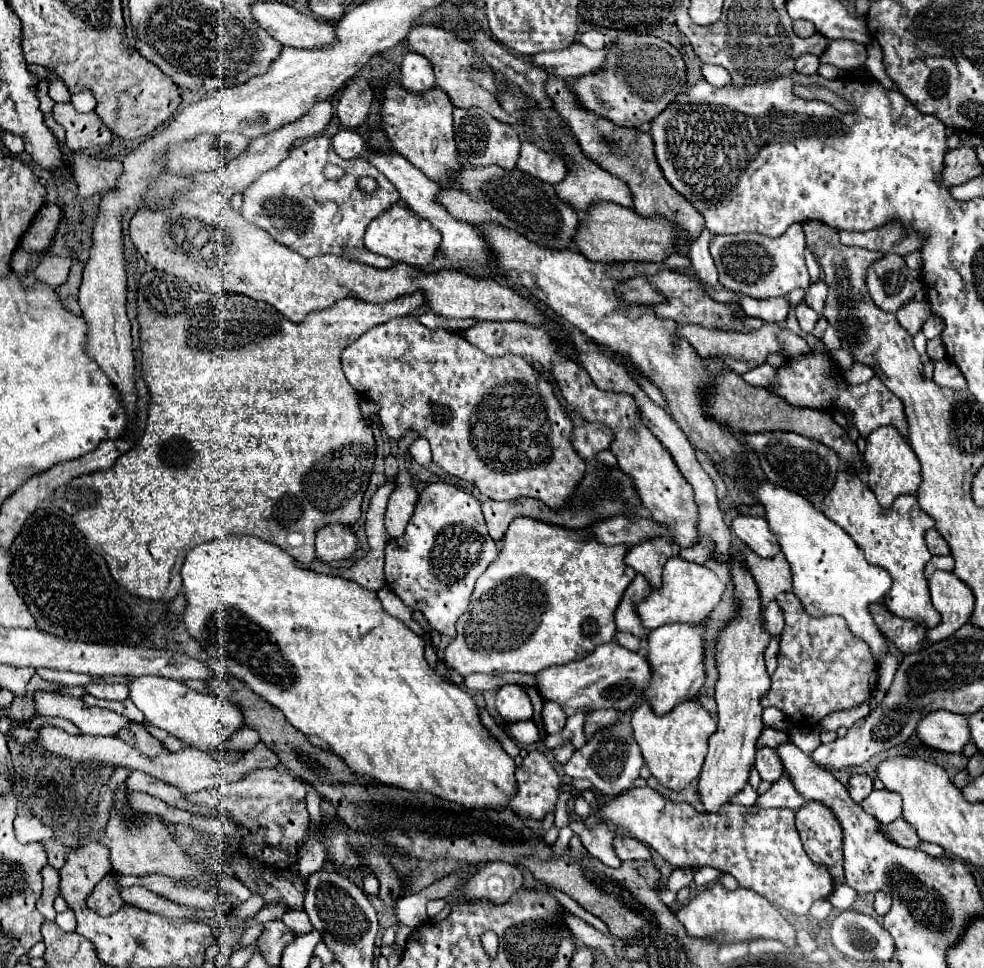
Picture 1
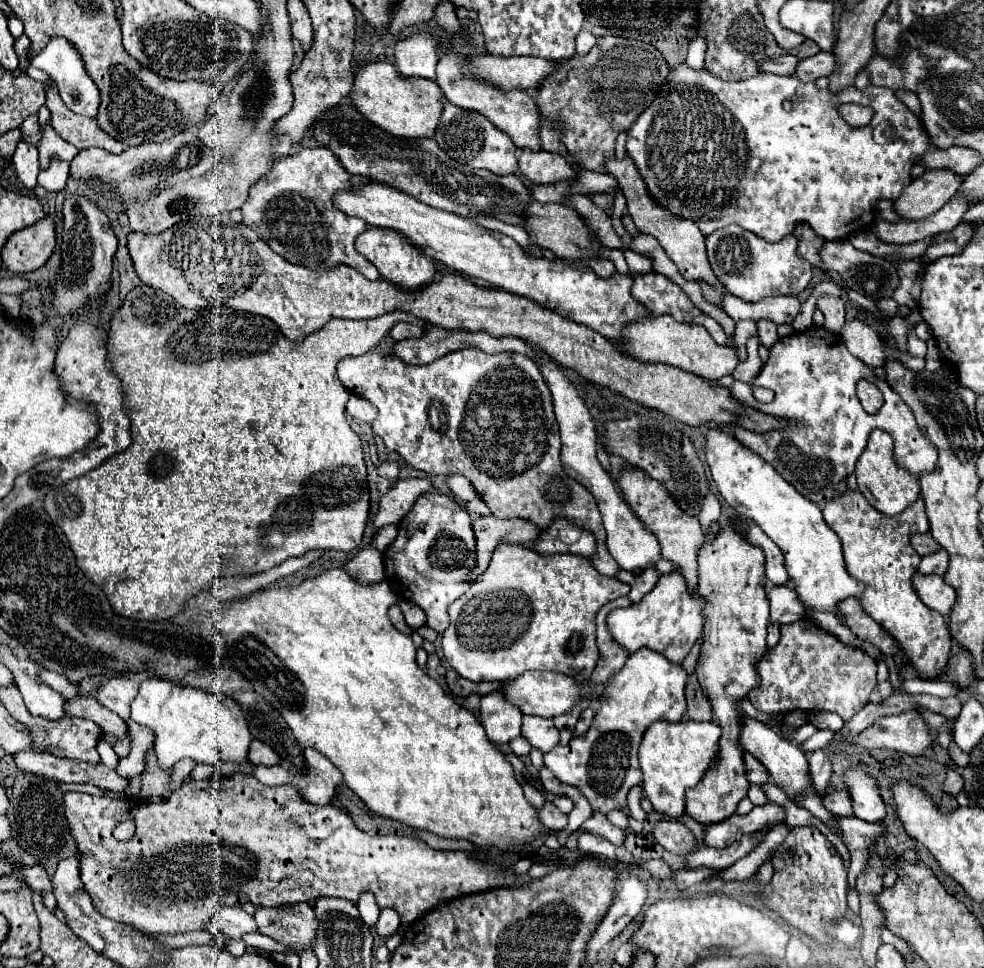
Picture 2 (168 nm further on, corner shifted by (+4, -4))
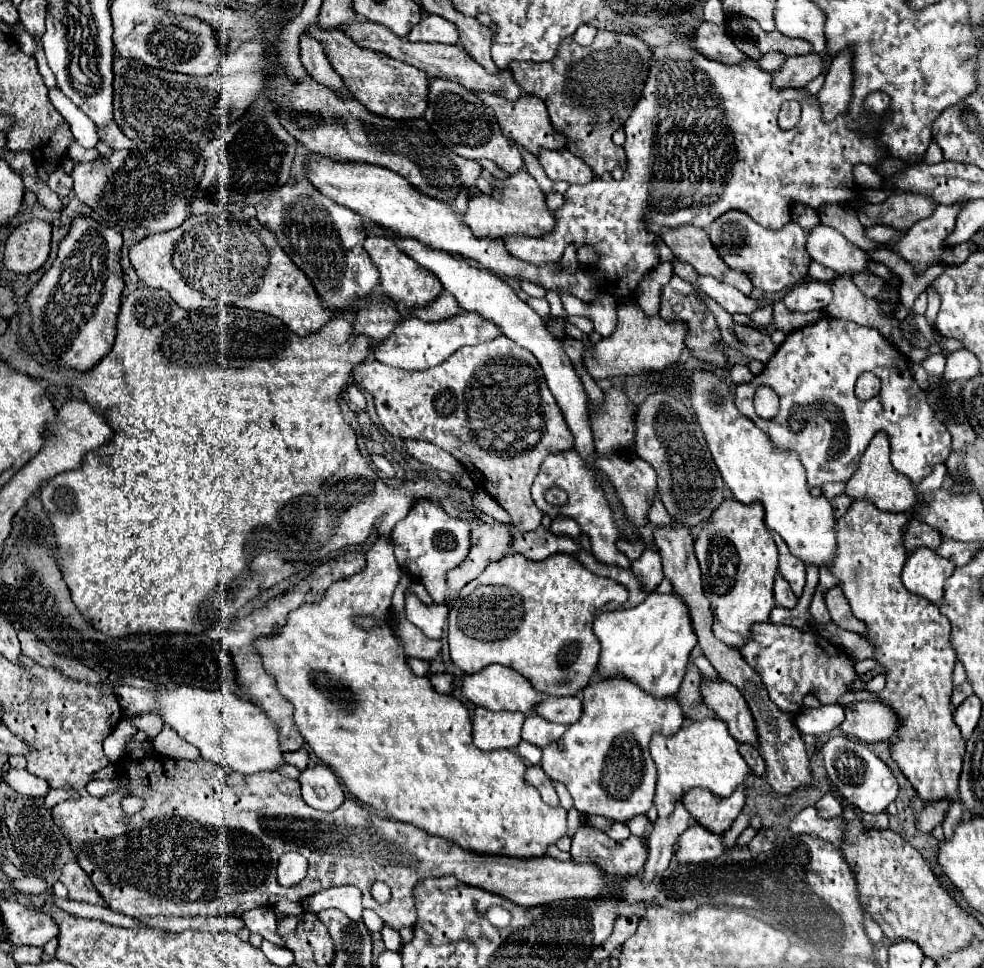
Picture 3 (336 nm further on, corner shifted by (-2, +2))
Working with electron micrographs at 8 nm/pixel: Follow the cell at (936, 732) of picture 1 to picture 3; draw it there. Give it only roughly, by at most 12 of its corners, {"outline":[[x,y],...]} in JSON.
{"outline":[[886,703],[844,707],[842,733],[864,743],[888,741],[898,717]]}

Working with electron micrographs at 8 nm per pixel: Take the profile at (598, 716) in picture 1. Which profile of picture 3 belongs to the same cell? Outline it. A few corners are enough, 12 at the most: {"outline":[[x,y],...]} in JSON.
{"outline":[[542,697],[536,713],[570,725],[580,719],[578,697]]}

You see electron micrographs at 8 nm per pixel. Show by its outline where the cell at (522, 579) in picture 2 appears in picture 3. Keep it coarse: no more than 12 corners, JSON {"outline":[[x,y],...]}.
{"outline":[[508,553],[448,615],[464,673],[498,663],[578,695],[594,617],[626,587],[572,555]]}

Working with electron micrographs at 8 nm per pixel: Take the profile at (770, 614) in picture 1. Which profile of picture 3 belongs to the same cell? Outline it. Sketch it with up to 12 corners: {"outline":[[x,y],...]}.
{"outline":[[782,575],[774,581],[776,605],[792,609],[798,597]]}

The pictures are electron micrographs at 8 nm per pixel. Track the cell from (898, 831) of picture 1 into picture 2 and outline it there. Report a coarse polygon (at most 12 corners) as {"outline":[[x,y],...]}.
{"outline":[[854,815],[838,819],[852,865],[848,885],[854,889],[866,867],[870,847],[888,831]]}

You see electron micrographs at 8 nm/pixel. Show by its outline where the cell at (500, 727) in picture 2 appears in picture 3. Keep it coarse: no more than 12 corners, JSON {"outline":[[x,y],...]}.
{"outline":[[490,713],[472,719],[482,751],[514,749],[522,741],[524,713]]}

